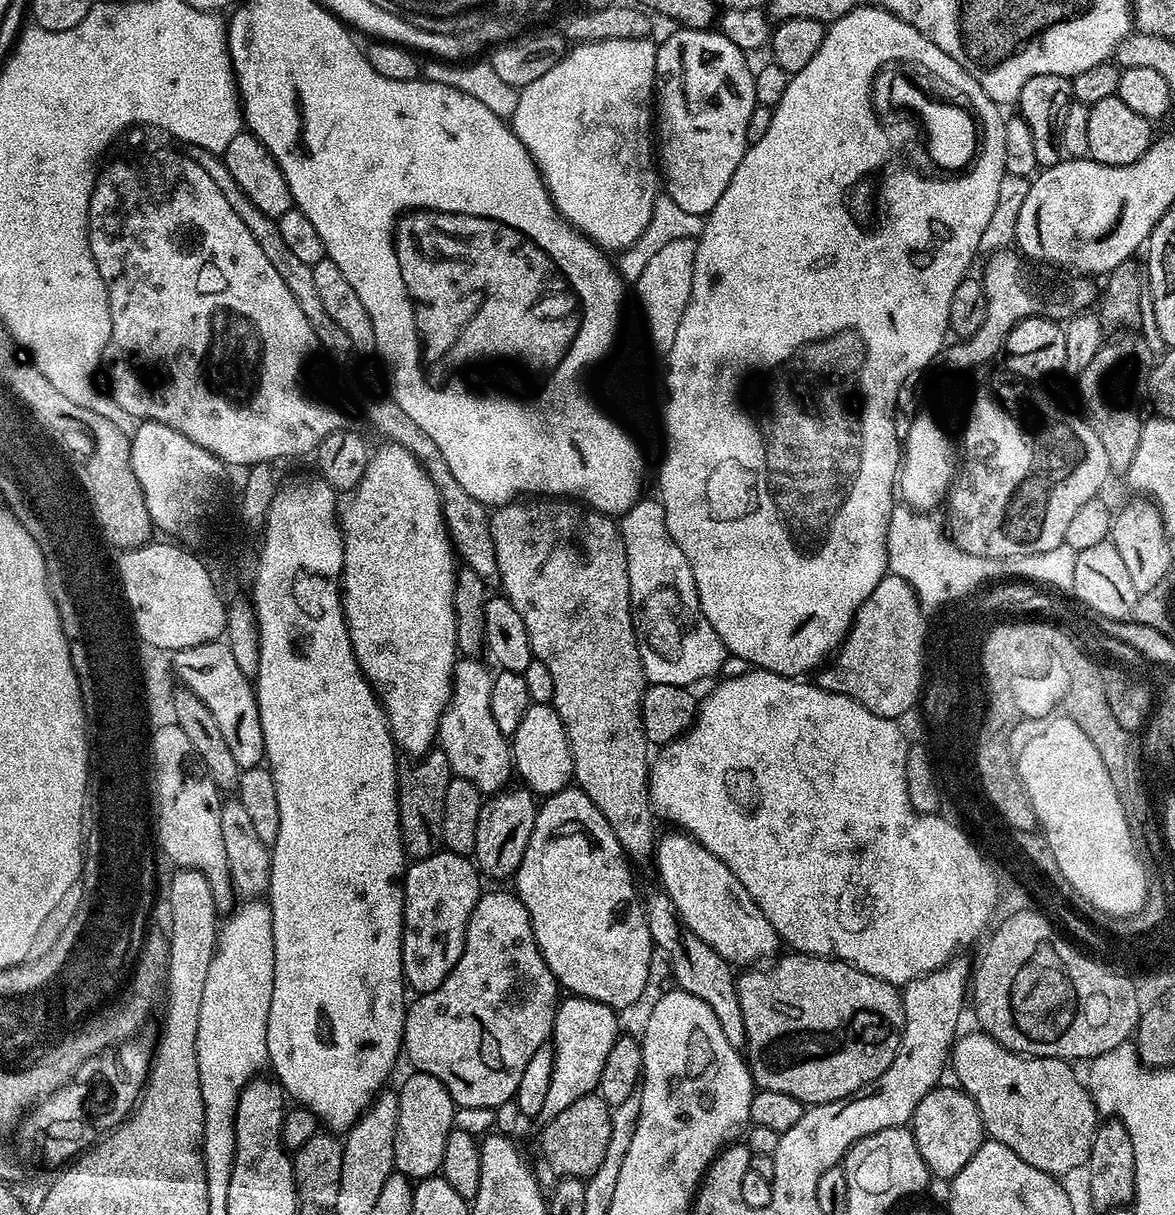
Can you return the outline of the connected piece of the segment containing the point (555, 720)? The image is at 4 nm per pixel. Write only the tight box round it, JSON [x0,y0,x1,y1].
[510,704,573,798]

